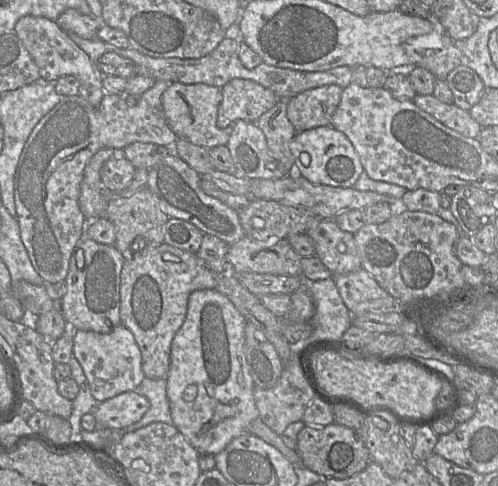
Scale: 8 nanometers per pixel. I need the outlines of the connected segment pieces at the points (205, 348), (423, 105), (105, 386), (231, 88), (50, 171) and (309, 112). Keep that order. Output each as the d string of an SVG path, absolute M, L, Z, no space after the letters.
M217 289L196 290L189 296L185 321L172 340L166 380L173 425L198 452L218 454L231 440L249 433L249 424L259 418L254 381L245 355L246 323L247 319Z
M416 94L413 103L422 111L430 114L446 127L465 137L477 139L482 127L470 116L469 112L453 104L446 104L433 95Z
M122 324L110 333L74 330L73 356L79 361L89 382L92 396L98 403L121 393L135 391L146 377L142 355L132 332Z
M232 79L220 89L222 100L218 108L218 128L237 120L256 123L279 99L271 89L249 79Z
M158 80L155 84L148 89L145 93L141 95L141 100L135 106L129 106L125 100L125 96L109 94L106 93L101 101L101 104L98 107L92 106L79 94L75 96L65 96L62 97L60 102L51 109L35 126L31 135L29 136L19 159L15 177L14 177L14 199L17 212L17 221L20 228L21 240L28 252L31 263L36 270L36 272L41 276L45 281L45 284L52 285L61 285L65 282L69 267L70 259L72 254L78 244L78 242L85 236L85 230L87 226L87 220L83 215L80 206L79 206L79 195L81 183L83 181L84 169L88 164L89 160L101 149L103 148L112 148L116 151L121 151L126 146L134 142L144 142L144 143L153 143L165 147L173 147L175 141L177 140L177 135L171 130L168 125L166 118L163 113L161 98L163 92L167 89L170 83L164 80Z
M326 85L311 88L287 99L287 118L297 132L330 126L343 88Z

